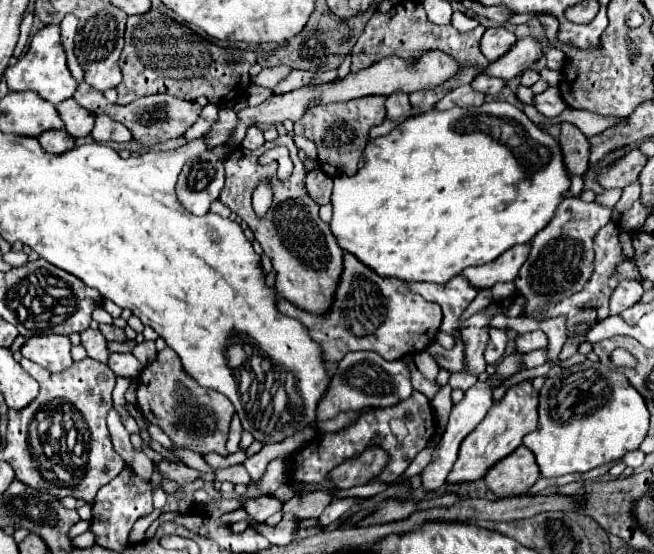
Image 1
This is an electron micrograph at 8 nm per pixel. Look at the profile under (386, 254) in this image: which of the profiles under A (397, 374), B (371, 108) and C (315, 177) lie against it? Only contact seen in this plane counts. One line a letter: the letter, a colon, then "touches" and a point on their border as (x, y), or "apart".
A: apart
B: touches (358, 167)
C: touches (332, 189)

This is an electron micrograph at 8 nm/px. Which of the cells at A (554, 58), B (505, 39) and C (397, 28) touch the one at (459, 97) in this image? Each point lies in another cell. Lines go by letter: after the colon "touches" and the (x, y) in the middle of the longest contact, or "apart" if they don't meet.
A: apart
B: apart
C: touches (458, 86)

